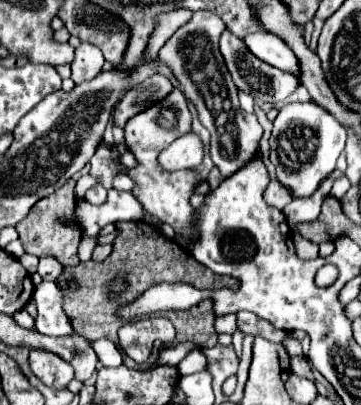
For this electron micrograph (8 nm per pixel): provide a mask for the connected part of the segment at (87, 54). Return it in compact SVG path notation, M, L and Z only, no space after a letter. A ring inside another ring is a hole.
M80 43L80 47L76 49L76 59L72 63L72 81L82 83L94 79L102 71L104 61L106 59L98 47L90 43Z

